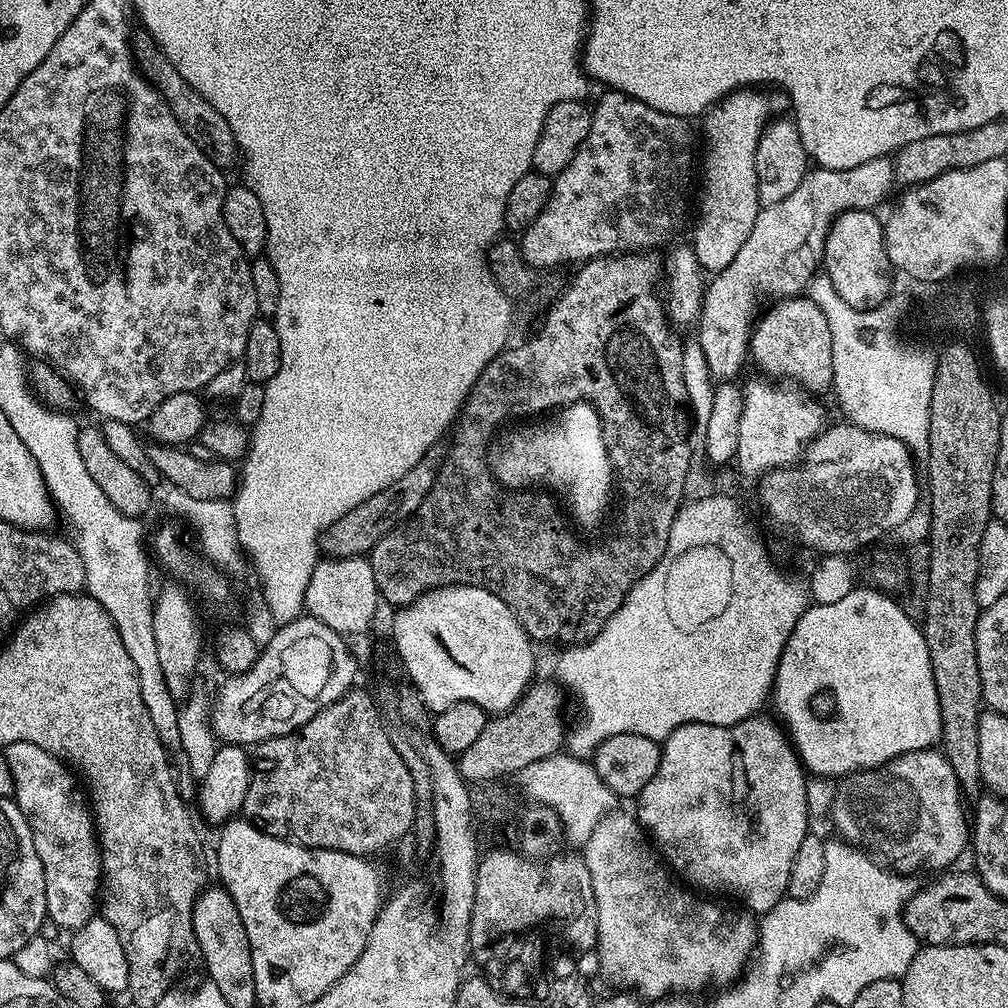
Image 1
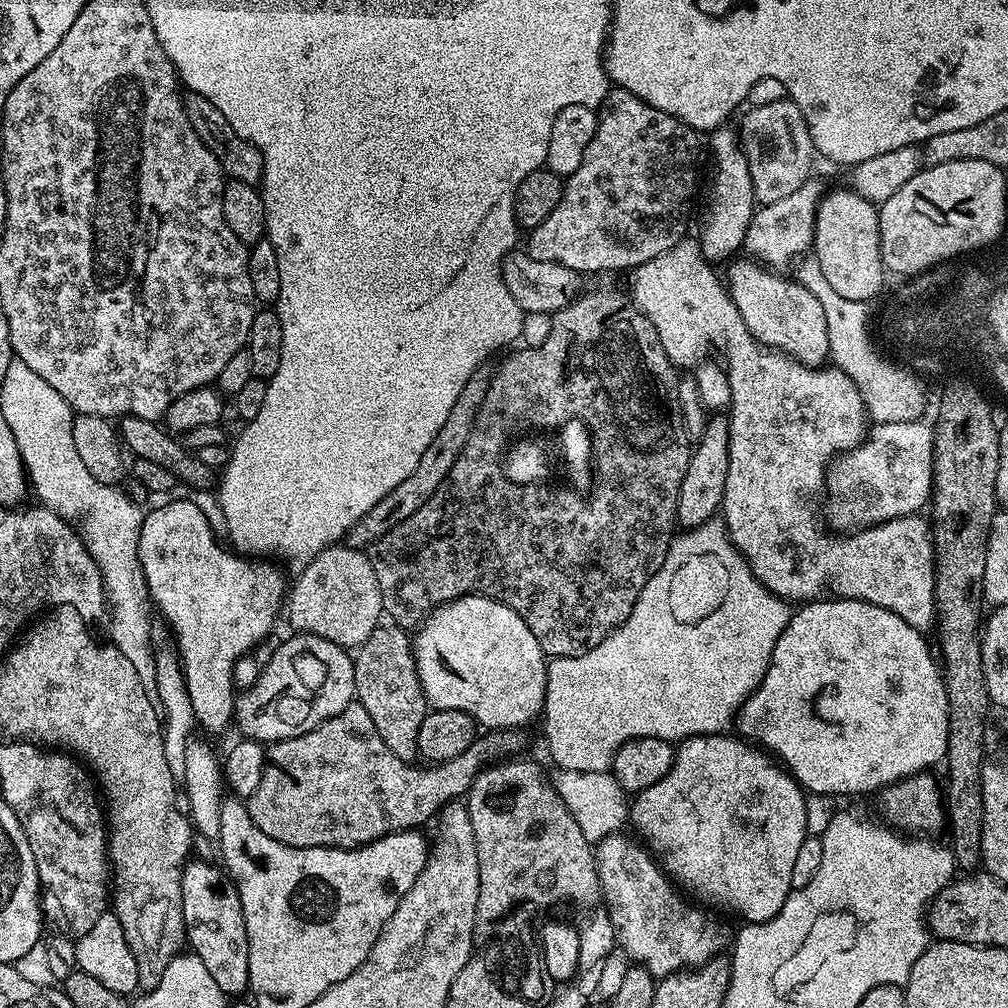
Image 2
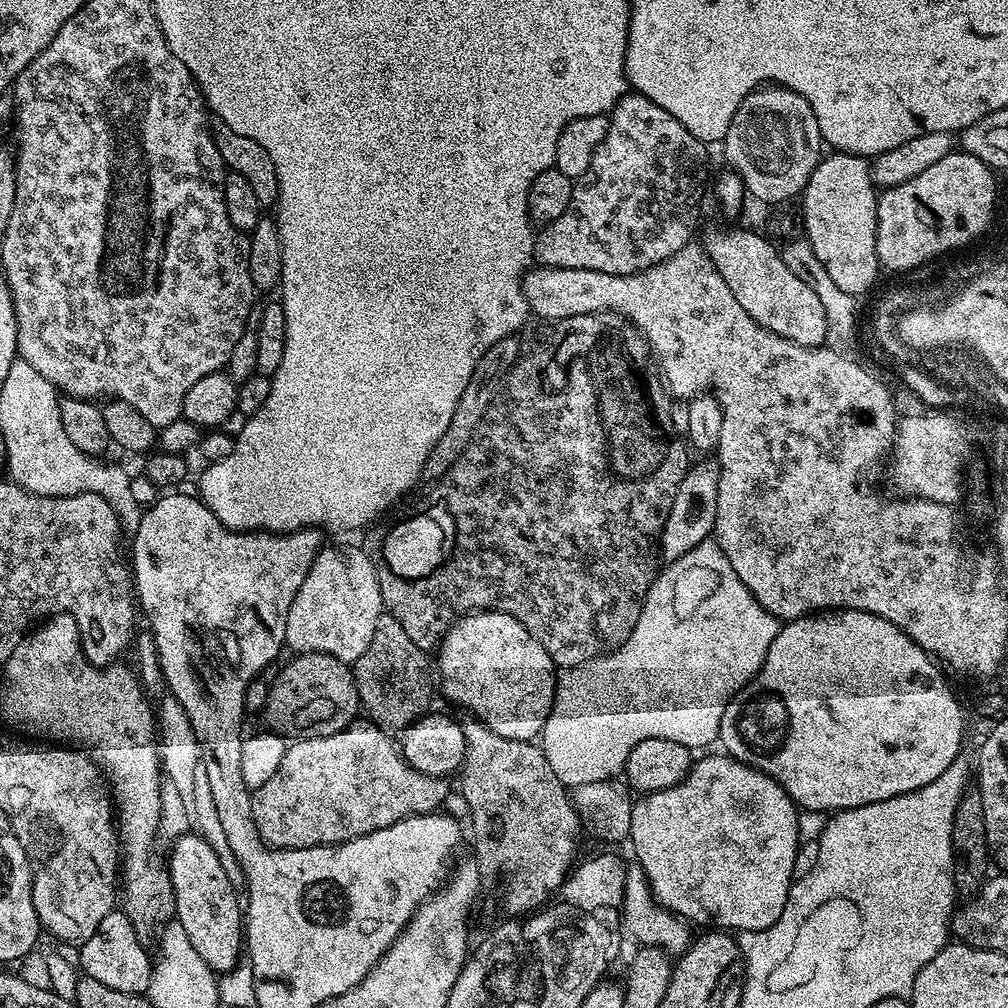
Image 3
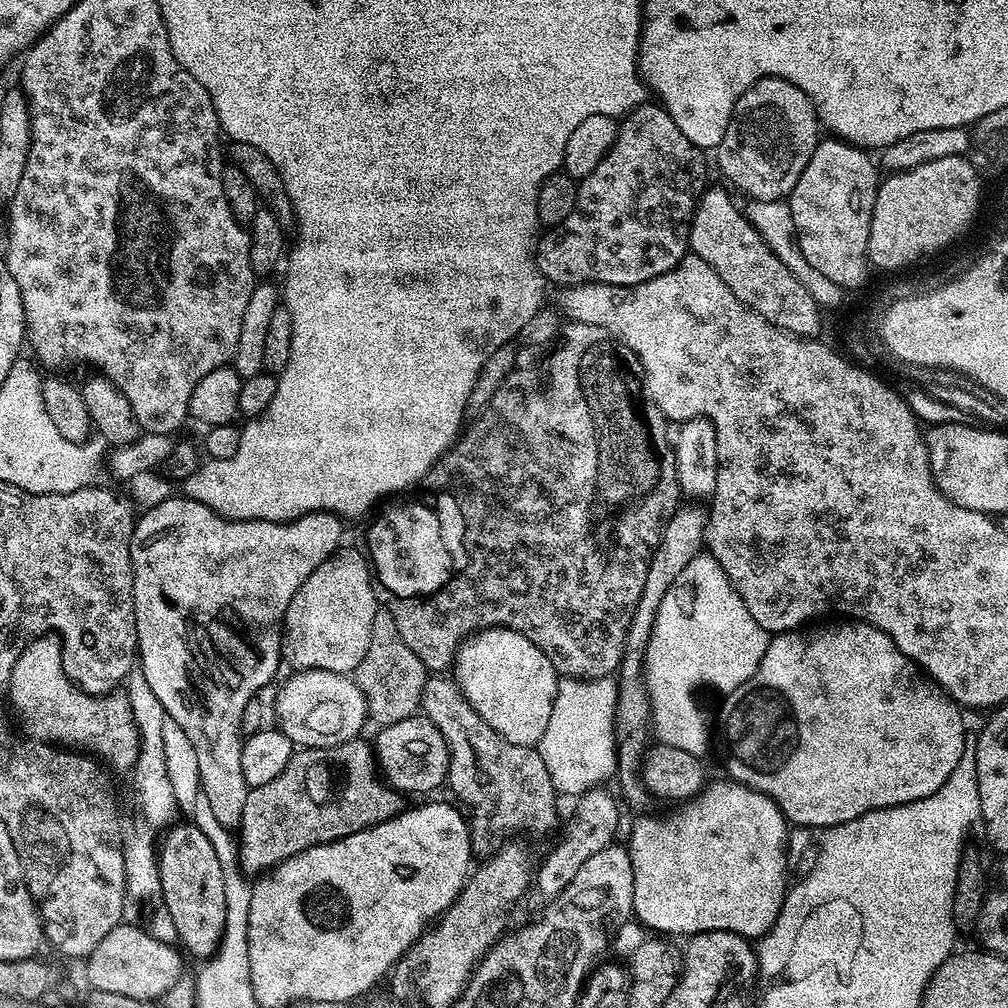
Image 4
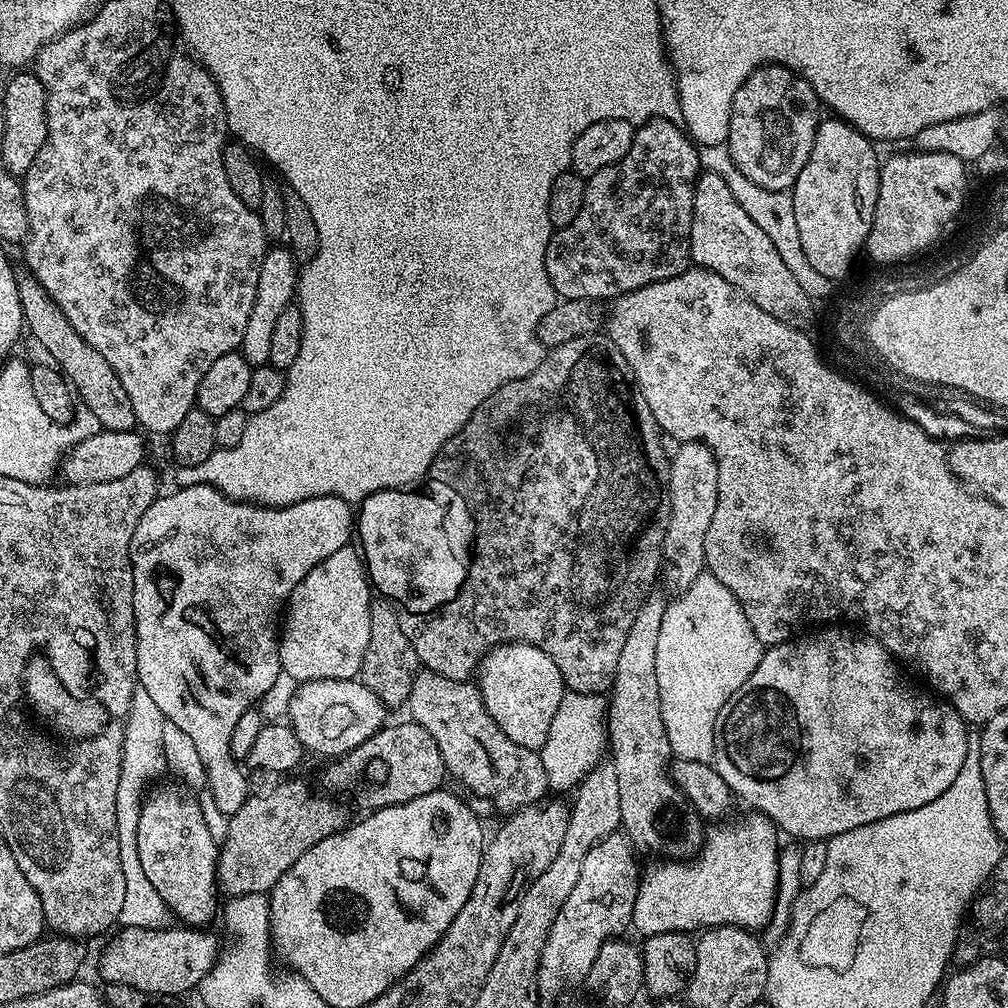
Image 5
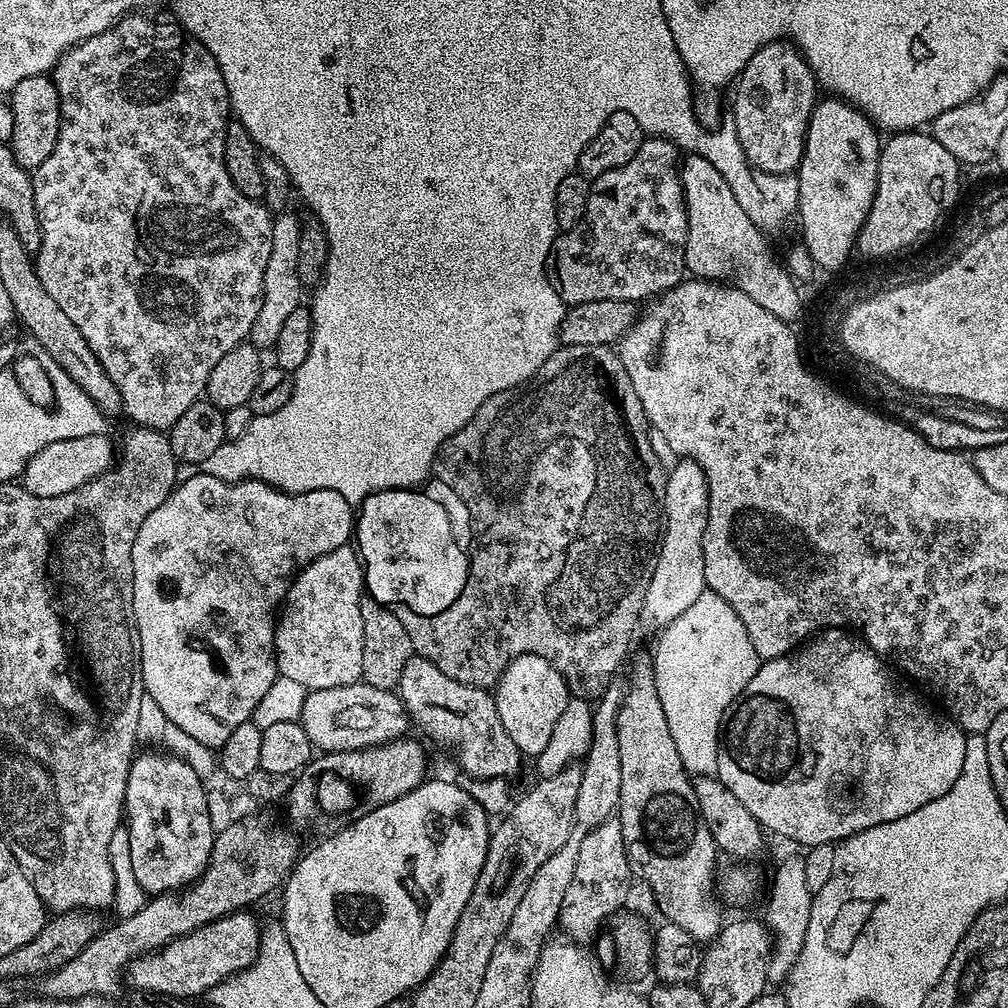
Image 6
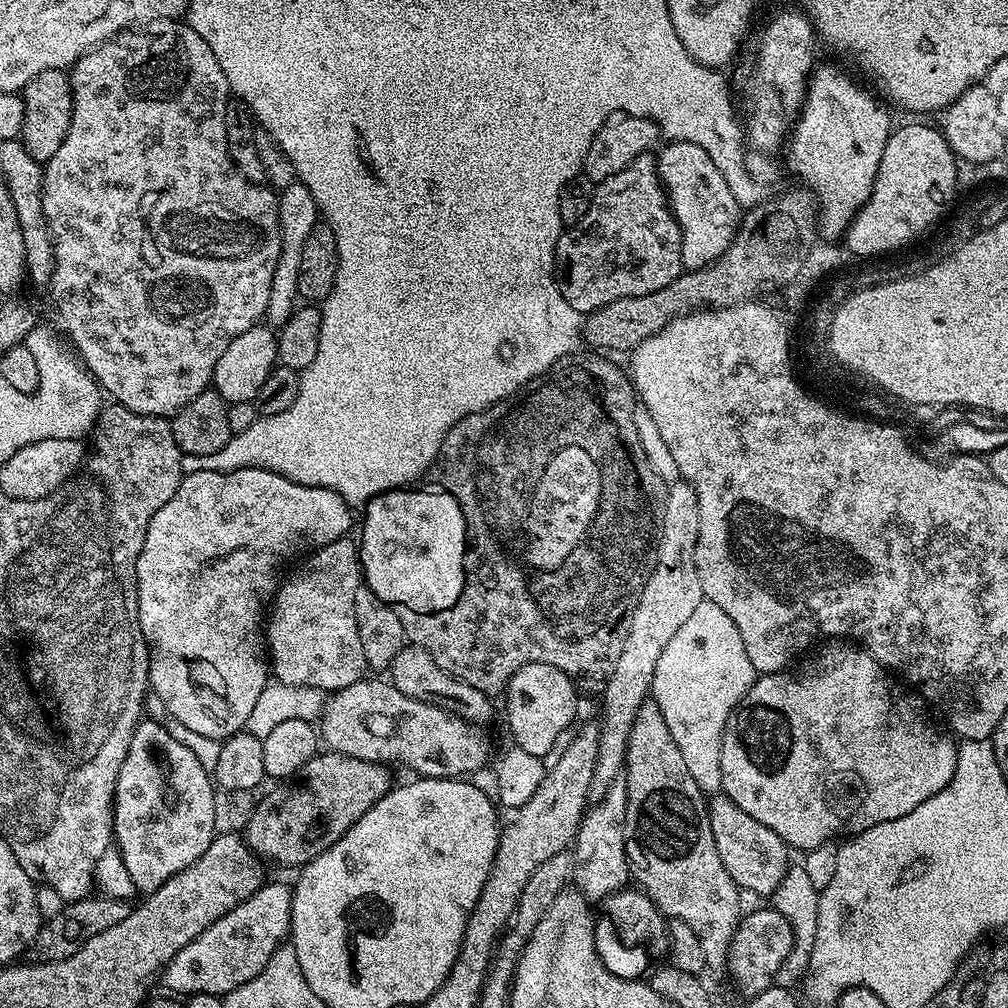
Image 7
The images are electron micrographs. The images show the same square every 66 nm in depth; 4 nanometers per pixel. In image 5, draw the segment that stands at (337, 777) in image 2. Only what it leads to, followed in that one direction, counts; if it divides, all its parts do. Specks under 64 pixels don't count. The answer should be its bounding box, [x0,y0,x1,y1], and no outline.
[216,778,350,897]

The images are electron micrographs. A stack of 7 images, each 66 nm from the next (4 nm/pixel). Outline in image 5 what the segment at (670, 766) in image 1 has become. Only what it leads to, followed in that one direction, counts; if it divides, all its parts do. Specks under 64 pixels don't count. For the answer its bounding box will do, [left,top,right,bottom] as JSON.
[631,810,781,937]

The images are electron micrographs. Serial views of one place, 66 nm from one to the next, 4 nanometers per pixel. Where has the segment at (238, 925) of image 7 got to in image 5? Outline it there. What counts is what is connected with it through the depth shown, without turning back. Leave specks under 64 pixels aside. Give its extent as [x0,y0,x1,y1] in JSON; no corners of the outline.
[100,926,222,997]

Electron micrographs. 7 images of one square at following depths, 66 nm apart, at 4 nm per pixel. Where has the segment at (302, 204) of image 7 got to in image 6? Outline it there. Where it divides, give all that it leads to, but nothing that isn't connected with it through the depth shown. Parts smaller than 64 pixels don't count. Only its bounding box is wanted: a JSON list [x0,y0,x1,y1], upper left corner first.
[248,210,306,350]

